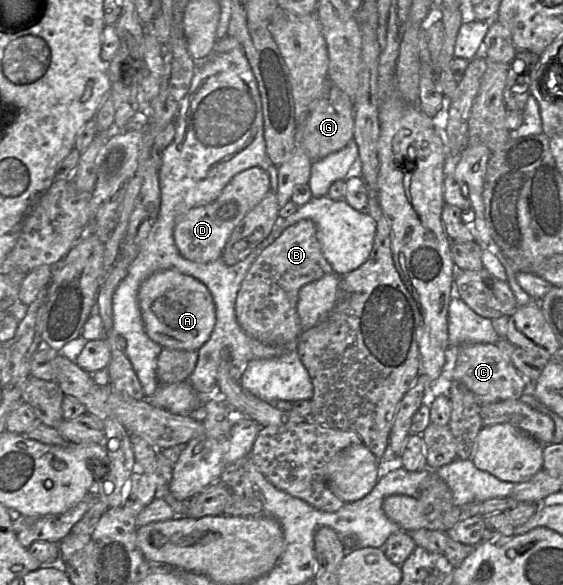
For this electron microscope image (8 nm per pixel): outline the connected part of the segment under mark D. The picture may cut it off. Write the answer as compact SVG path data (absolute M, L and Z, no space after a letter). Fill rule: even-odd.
M260 166L236 174L213 202L191 208L177 218L174 241L180 254L188 260L202 264L220 258L235 227L265 197L269 190L269 174Z

